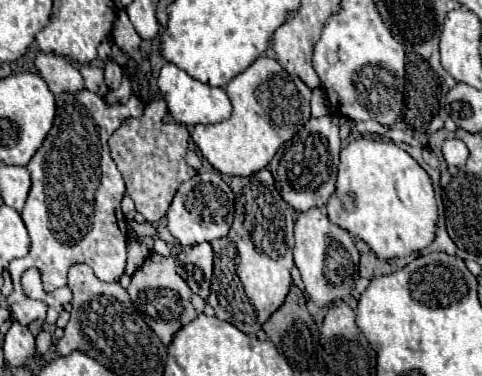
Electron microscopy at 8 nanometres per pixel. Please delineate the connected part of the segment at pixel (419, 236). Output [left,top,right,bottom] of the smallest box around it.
[327,140,437,258]

